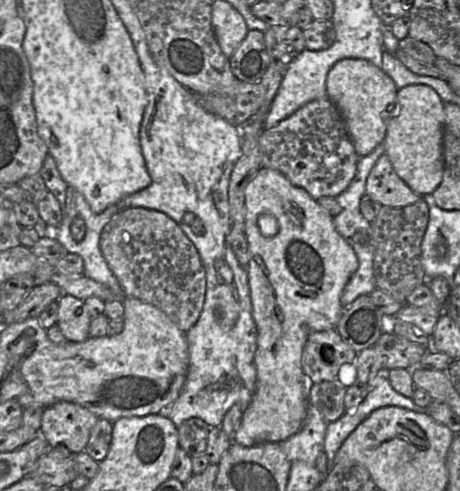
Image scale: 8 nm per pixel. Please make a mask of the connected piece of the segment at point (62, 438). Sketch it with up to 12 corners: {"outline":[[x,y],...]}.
{"outline":[[59,401],[44,409],[51,447],[84,451],[98,417]]}

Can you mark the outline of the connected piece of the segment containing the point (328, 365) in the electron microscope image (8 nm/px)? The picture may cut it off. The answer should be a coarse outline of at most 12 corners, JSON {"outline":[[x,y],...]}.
{"outline":[[336,329],[311,332],[302,369],[313,384],[339,380],[356,355]]}

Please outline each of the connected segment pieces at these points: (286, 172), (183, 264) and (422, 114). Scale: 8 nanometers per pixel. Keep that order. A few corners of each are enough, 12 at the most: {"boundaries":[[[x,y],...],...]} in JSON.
{"boundaries":[[[328,96],[259,137],[262,167],[336,198],[359,155]],[[143,207],[104,226],[100,249],[125,297],[185,333],[206,272],[173,219]],[[398,89],[385,154],[421,197],[443,178],[444,102]]]}

